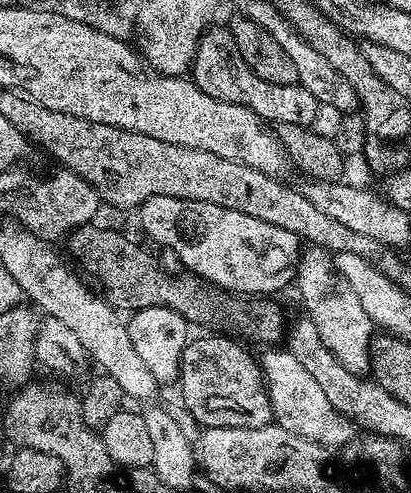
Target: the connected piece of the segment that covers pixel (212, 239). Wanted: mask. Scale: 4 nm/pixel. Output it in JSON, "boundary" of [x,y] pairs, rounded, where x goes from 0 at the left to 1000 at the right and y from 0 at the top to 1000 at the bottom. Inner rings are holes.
{"boundary":[[[426,398],[363,400],[363,404],[348,408],[338,418],[338,432],[343,432],[343,460],[355,469],[360,481],[372,491],[397,501],[411,501],[401,505],[409,505],[431,521],[443,544],[453,542],[453,546],[460,548],[453,552],[487,562],[501,576],[516,578],[521,584],[555,590],[579,602],[664,602],[672,600],[672,590],[684,590],[701,574],[706,580],[706,576],[715,572],[725,519],[732,517],[737,507],[735,487],[727,485],[715,471],[684,465],[676,456],[659,456],[650,454],[645,448],[630,448],[628,442],[606,440],[599,432],[567,430],[562,424],[538,422],[533,416],[450,406]]]}

